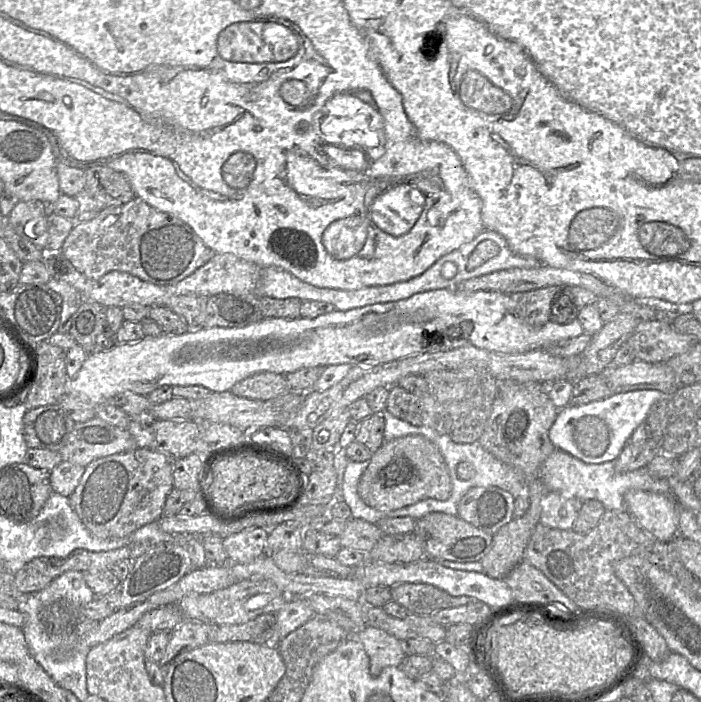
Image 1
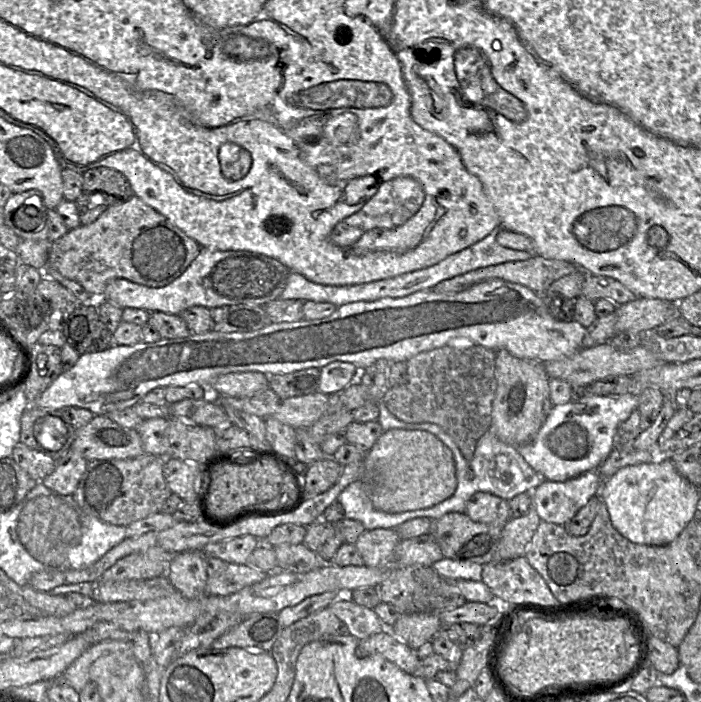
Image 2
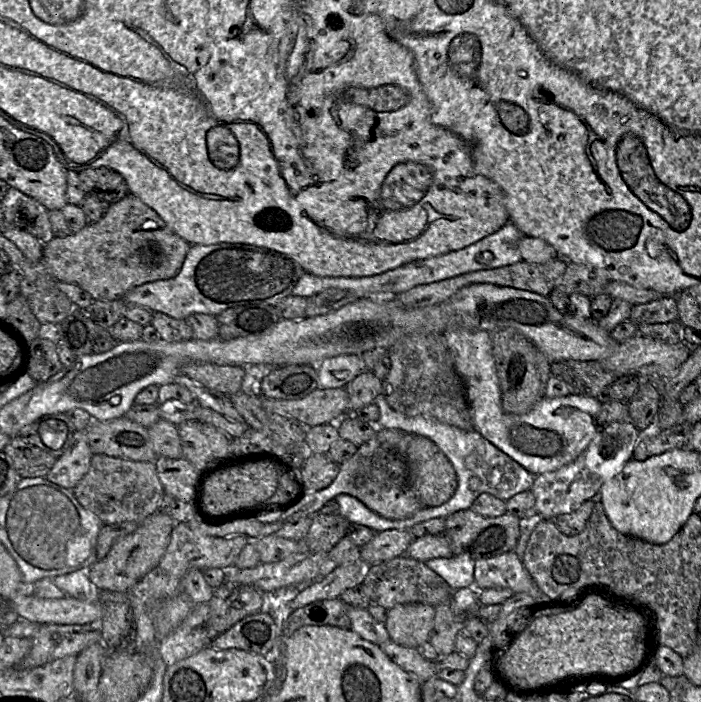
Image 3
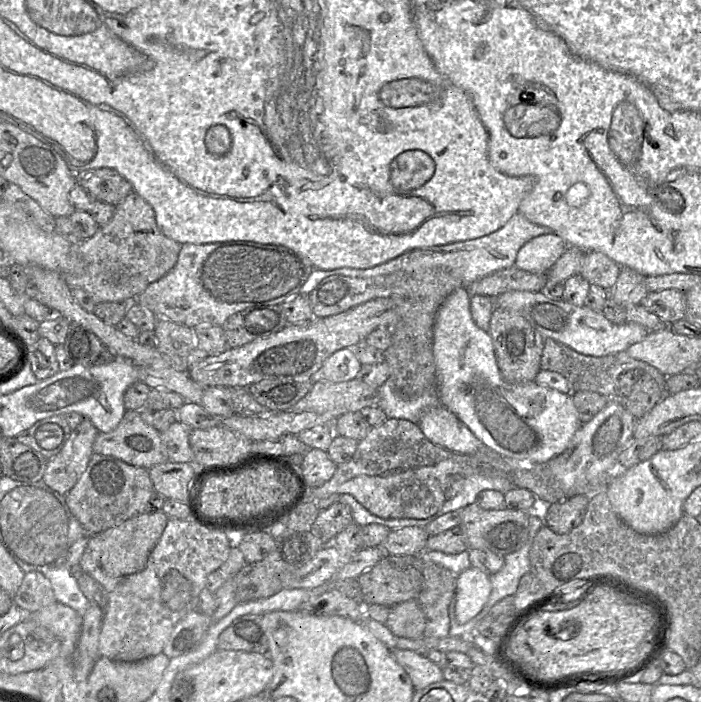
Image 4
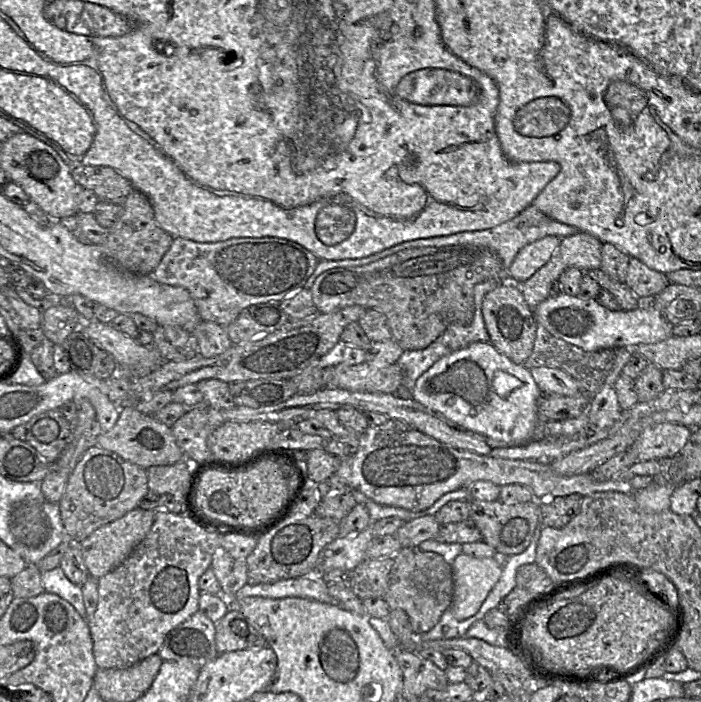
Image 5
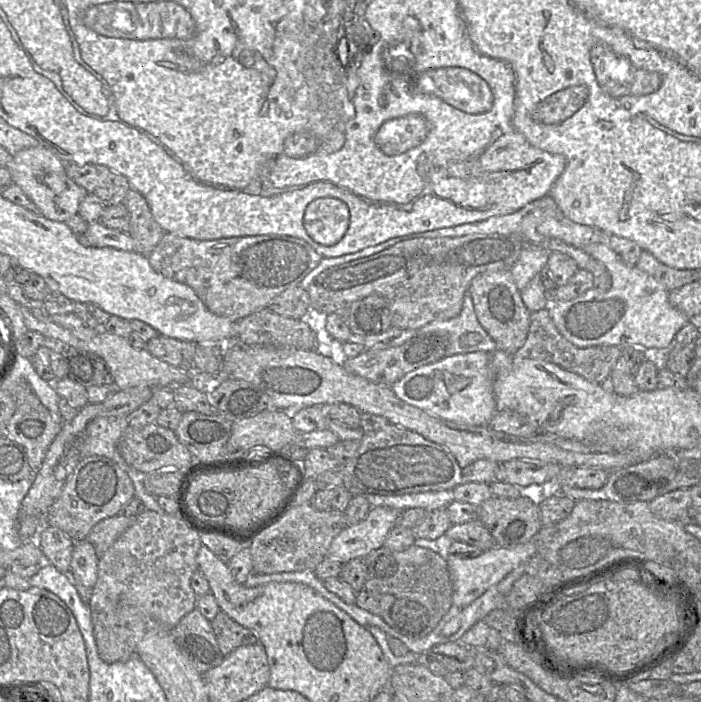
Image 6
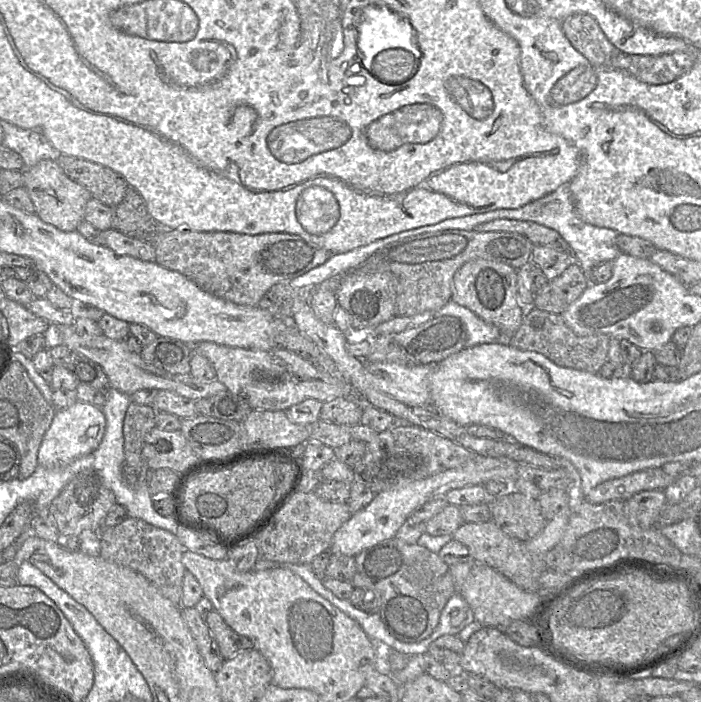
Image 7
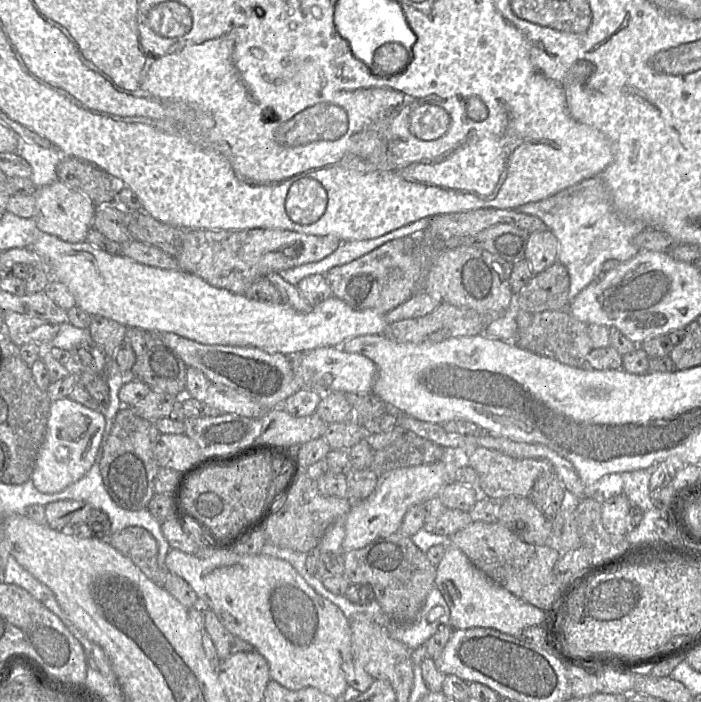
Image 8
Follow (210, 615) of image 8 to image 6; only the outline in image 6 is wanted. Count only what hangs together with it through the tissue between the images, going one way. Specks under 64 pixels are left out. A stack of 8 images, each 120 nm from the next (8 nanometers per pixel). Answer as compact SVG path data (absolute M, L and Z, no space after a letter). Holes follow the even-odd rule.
M222 611L218 612L210 623L223 656L227 656L238 647L259 643L253 631L238 624Z

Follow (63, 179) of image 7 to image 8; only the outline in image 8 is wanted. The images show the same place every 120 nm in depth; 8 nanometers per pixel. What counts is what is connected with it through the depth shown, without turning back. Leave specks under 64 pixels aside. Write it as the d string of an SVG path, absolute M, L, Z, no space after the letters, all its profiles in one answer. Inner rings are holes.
M55 180L48 186L37 188L34 197L36 199L34 220L40 232L69 243L86 241L87 234L93 227L96 212L96 207L87 196Z

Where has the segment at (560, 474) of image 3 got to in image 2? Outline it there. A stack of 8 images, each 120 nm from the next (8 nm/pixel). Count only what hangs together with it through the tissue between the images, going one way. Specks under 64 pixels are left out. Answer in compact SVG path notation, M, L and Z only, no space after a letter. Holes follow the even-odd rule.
M590 470L566 481L543 480L531 492L533 506L536 508L541 521L564 525L586 505L593 496L599 495L604 483L598 470Z

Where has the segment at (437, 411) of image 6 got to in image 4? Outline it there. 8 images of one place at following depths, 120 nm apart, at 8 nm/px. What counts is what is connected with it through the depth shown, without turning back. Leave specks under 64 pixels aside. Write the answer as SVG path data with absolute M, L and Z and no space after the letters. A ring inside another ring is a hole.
M465 287L452 292L436 312L433 355L436 387L440 405L453 413L488 448L499 455L516 459L517 467L543 466L562 454L582 426L572 395L543 387L536 382L509 383L503 379L487 331L480 329L471 316L470 295Z

